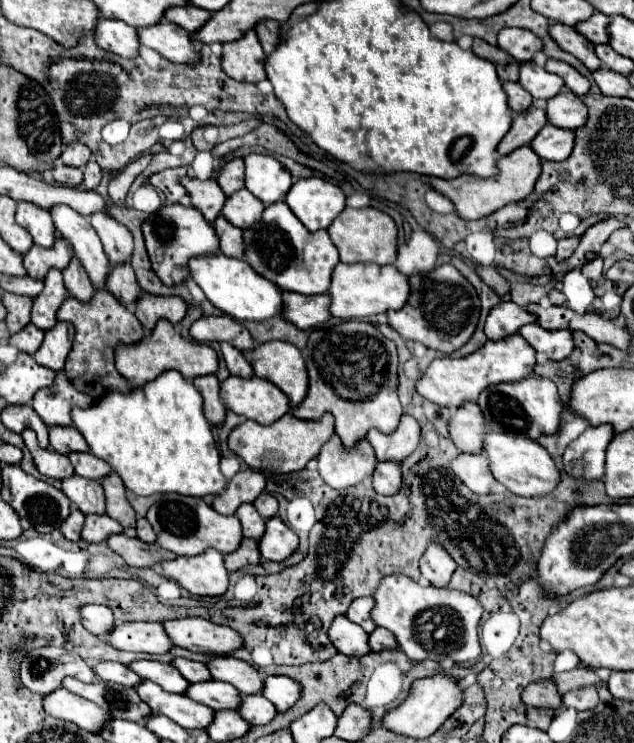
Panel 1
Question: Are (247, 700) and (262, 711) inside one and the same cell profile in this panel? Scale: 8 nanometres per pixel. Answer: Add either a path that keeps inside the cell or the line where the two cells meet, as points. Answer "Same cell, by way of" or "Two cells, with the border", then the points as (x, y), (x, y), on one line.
Same cell, by way of (255, 705)

